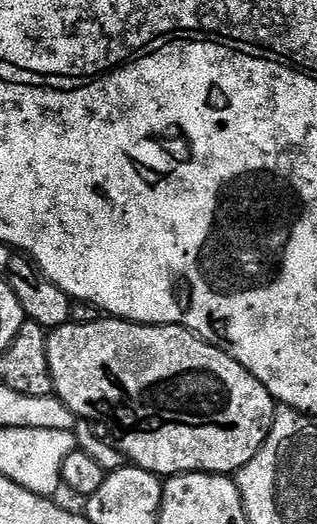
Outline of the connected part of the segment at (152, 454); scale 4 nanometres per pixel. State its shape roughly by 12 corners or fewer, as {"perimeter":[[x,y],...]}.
{"perimeter":[[186,327],[47,334],[53,394],[159,477],[237,473],[276,400]]}

